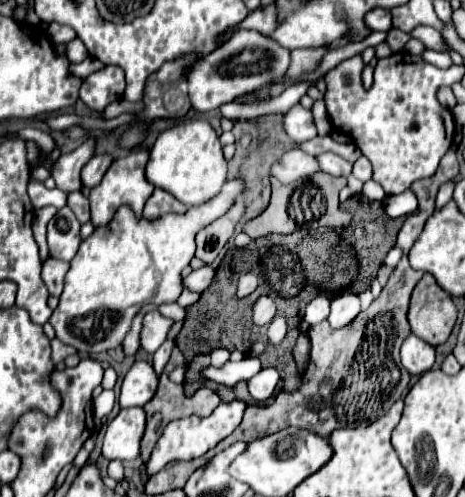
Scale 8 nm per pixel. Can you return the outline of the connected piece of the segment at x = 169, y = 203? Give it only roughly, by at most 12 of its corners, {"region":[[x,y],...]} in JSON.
{"region":[[155,188],[145,204],[143,218],[189,210],[169,192]]}

